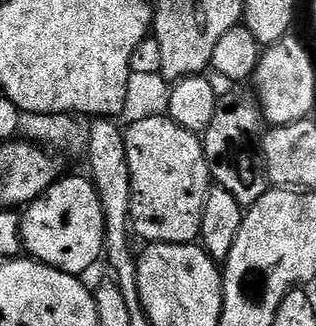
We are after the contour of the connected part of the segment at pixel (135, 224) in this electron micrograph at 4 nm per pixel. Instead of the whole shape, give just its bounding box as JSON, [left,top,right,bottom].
[124,115,211,245]

